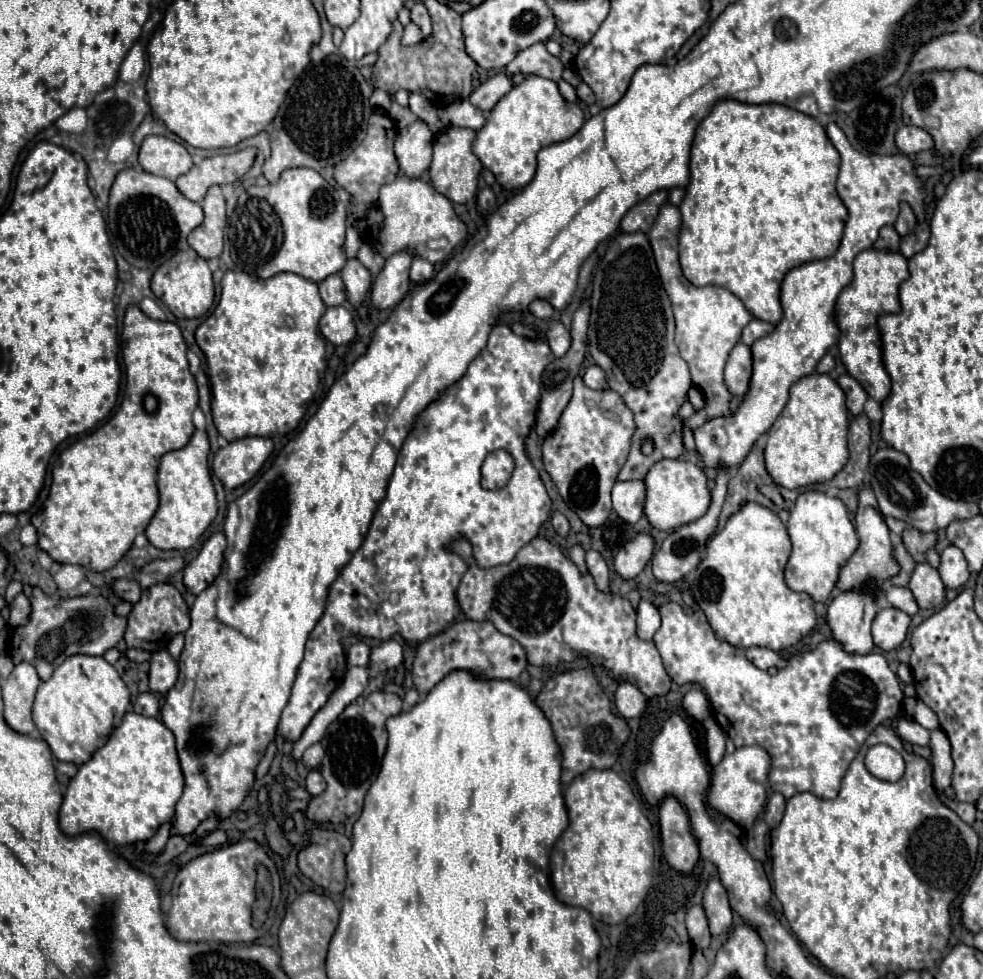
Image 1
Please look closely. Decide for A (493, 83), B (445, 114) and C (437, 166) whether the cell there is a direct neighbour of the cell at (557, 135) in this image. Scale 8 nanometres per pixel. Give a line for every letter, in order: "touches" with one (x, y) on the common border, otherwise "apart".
A: touches (500, 99)
B: touches (484, 124)
C: touches (474, 152)

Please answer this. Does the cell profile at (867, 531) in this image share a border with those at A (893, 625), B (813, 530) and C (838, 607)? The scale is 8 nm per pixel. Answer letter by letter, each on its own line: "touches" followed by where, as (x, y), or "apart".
A: apart
B: touches (852, 554)
C: touches (860, 586)

